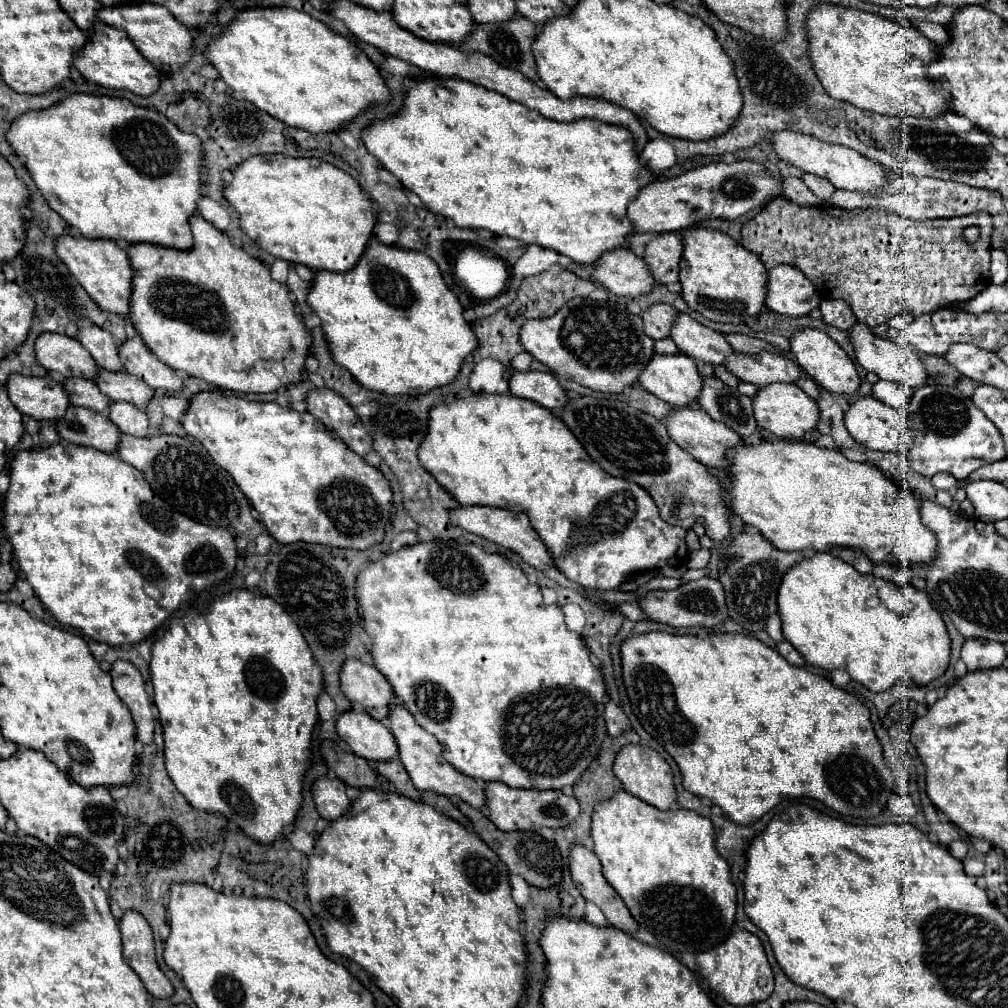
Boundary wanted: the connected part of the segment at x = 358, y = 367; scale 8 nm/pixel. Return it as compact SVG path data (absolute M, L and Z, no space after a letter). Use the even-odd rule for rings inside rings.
M372 241L362 259L348 273L316 271L308 303L322 319L334 361L346 367L360 385L384 395L428 393L452 383L464 359L472 355L478 345L472 325L464 319L464 307L458 297L444 283L438 265L420 251L406 251Z

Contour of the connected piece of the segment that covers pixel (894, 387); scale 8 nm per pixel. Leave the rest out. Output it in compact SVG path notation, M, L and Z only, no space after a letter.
M878 381L872 389L872 397L898 409L898 407L904 407L908 405L908 401L912 399L912 389L900 385L900 383L890 383L890 381Z

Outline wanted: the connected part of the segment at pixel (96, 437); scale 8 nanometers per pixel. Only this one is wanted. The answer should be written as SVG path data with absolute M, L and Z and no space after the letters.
M68 407L66 417L56 421L58 433L74 443L84 447L94 447L104 453L118 451L120 429L102 413L96 413L86 407Z

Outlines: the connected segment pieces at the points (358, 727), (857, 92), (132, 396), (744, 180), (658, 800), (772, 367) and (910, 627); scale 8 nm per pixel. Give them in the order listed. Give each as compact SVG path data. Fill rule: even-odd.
M348 711L340 715L336 731L340 739L344 739L350 749L366 761L390 761L398 755L398 745L392 731L368 713Z
M818 5L808 15L806 27L814 71L832 97L896 117L940 117L952 111L948 93L926 73L926 65L938 59L940 49L914 25L898 25L886 17L848 7Z
M106 369L98 371L96 385L104 395L108 395L112 401L126 401L136 405L138 409L146 409L148 403L154 397L154 389L148 387L144 381L140 381L134 375L128 375L126 371L112 373ZM146 405L146 407L144 407Z
M720 161L696 167L671 179L656 179L630 203L628 219L638 233L670 233L706 219L738 219L776 197L782 197L782 179L776 179L762 163Z
M626 745L620 749L614 761L614 773L622 781L624 789L632 793L634 797L668 811L670 807L676 805L676 785L674 785L674 775L670 765L652 749L644 745Z
M766 351L758 353L756 357L754 355L746 355L746 353L736 353L736 355L728 357L726 369L732 371L740 381L754 383L758 387L764 387L764 385L770 385L770 383L796 383L802 377L802 369L794 361L790 361L784 355L766 353Z
M816 553L784 575L778 591L778 613L782 617L784 639L790 641L808 663L826 671L844 669L854 681L870 691L886 691L902 679L924 687L944 675L950 663L952 641L948 629L924 591L900 587L874 575L860 575L852 565L830 553Z

